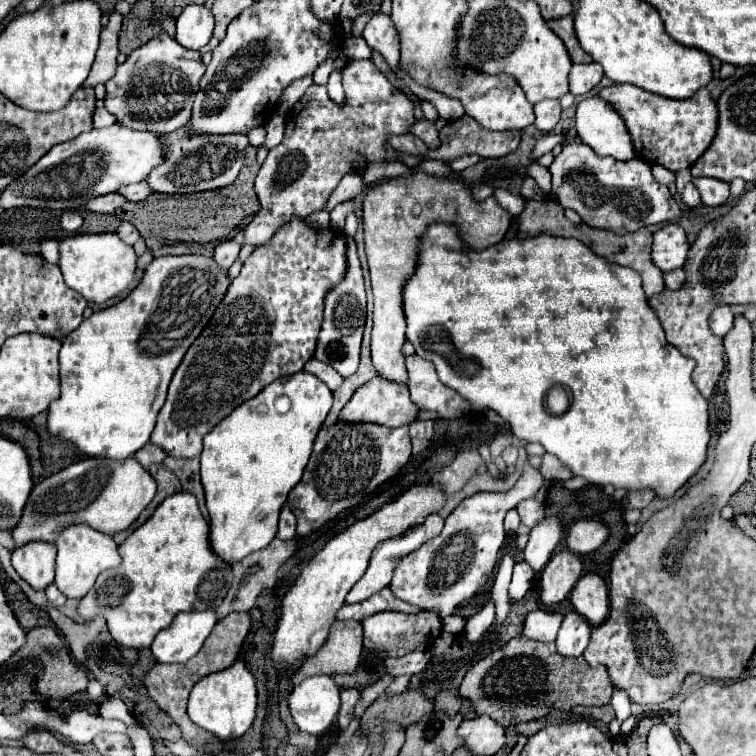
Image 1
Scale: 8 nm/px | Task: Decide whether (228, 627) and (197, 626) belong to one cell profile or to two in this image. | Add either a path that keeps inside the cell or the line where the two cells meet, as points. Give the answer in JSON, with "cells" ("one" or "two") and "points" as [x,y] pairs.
{"cells":"two","points":[[157,662],[180,664],[193,659],[220,619]]}

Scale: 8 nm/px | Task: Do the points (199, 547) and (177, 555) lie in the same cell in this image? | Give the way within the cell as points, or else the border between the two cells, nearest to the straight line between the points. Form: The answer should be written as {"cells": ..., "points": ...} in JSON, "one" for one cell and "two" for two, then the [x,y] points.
{"cells":"one","points":[[188,544]]}

